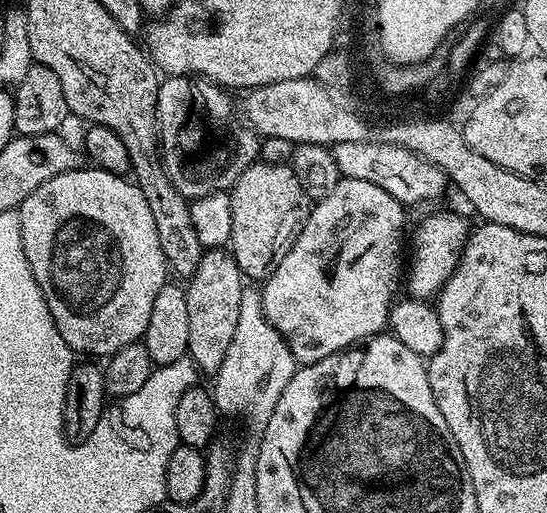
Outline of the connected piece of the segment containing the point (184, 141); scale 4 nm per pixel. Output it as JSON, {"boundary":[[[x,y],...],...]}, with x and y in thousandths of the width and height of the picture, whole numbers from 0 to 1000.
{"boundary":[[[318,144],[303,150],[294,160],[294,170],[287,181],[287,244],[291,248],[291,285],[298,294],[298,314],[302,318],[302,333],[313,351],[318,366],[331,376],[338,386],[347,390],[362,386],[364,382],[386,382],[393,374],[410,370],[413,374],[426,368],[430,351],[437,351],[437,343],[444,343],[444,335],[461,320],[472,314],[477,296],[477,269],[468,253],[455,244],[453,236],[437,220],[437,207],[426,201],[428,185],[420,181],[410,168],[399,168],[395,160],[382,152],[362,152],[349,144]]]}

